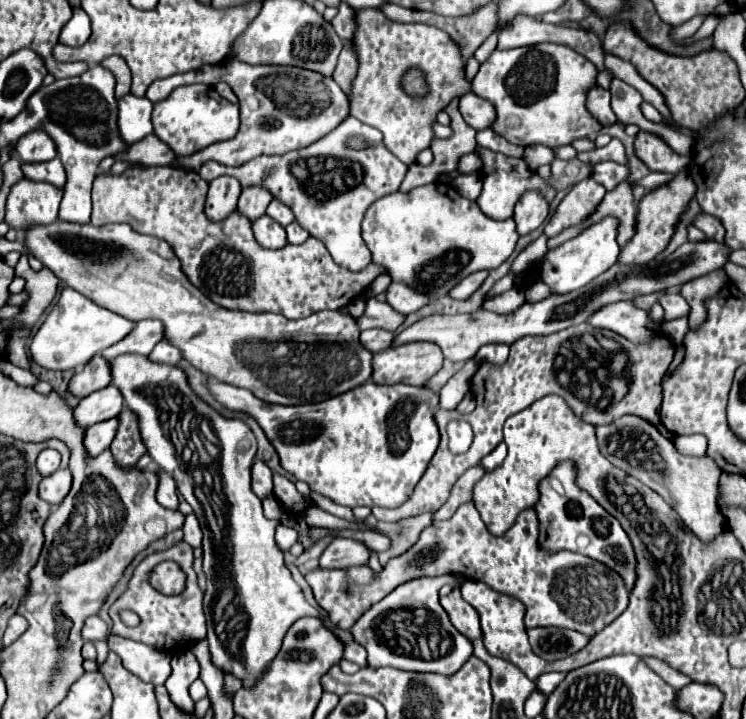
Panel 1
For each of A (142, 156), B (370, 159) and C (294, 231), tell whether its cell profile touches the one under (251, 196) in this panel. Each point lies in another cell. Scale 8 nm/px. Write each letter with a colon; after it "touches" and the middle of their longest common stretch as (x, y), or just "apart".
A: apart
B: touches (263, 186)
C: apart

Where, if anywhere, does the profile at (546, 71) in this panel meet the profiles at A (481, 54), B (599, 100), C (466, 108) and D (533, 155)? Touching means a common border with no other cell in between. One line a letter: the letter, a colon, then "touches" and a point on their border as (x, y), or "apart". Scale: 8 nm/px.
A: touches (488, 56)
B: touches (591, 111)
C: touches (490, 103)
D: touches (541, 143)

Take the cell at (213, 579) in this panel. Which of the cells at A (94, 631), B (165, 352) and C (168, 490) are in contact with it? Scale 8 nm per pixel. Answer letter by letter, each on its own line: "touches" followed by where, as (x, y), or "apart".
A: apart
B: touches (161, 361)
C: touches (169, 476)

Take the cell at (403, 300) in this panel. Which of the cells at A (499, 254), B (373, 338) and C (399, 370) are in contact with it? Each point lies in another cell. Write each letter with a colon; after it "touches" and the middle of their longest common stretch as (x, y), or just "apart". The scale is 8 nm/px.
A: touches (413, 287)
B: apart
C: apart

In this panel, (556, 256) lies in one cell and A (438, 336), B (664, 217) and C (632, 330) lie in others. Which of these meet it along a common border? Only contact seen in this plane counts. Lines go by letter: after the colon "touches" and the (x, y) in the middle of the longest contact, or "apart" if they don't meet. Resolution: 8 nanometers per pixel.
A: touches (586, 284)
B: touches (618, 254)
C: apart

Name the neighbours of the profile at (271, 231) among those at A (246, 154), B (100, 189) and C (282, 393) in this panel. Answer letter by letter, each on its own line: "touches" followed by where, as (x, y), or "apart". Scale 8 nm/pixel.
A: apart
B: touches (260, 243)
C: apart

